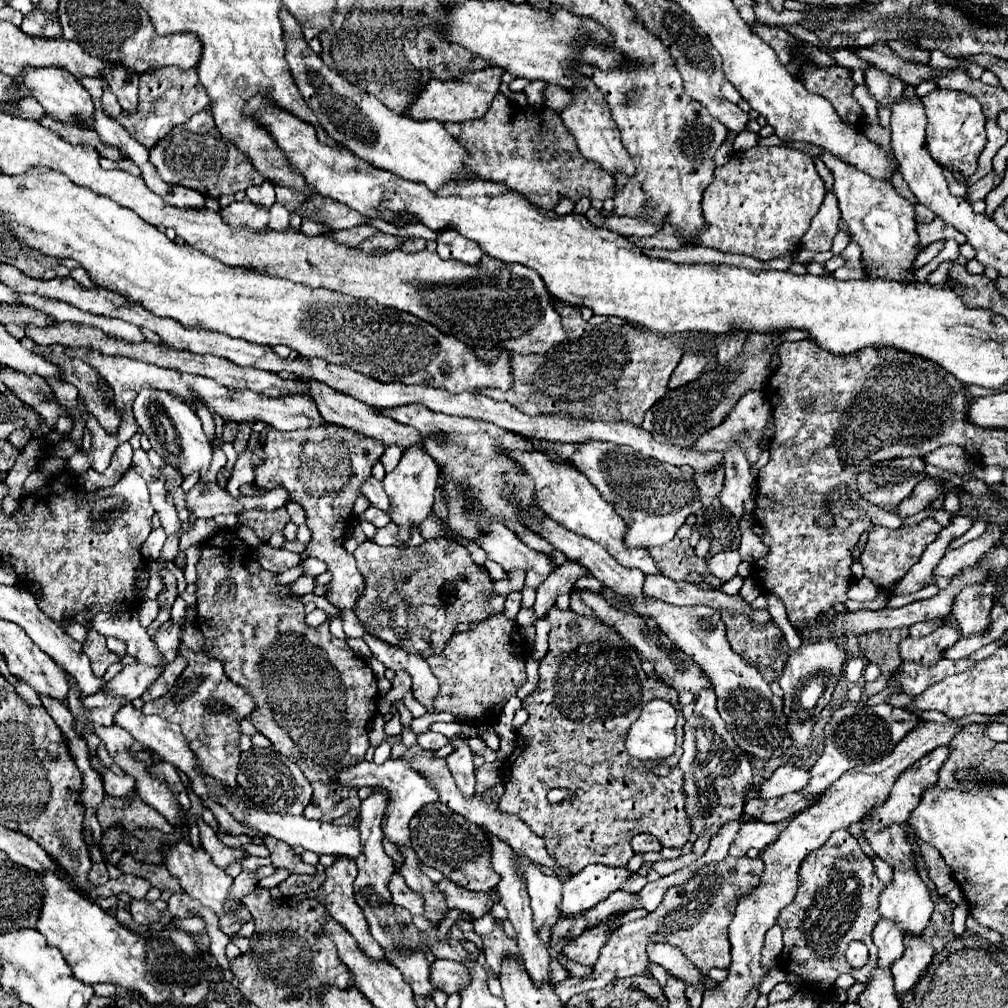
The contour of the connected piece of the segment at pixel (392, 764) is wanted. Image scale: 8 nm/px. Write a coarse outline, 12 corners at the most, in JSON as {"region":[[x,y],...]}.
{"region":[[407,760],[359,762],[337,774],[345,786],[383,786],[383,832],[409,842],[409,820],[439,800]]}

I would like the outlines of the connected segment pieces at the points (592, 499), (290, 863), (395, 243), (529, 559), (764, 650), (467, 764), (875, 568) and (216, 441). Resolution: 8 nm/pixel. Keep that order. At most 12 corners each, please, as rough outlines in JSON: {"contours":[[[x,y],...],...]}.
{"contours":[[[511,452],[535,480],[537,504],[619,564],[659,574],[595,486],[543,452]],[[269,836],[263,844],[271,852],[269,858],[275,868],[289,868],[295,874],[315,874],[295,856],[289,844]],[[379,232],[361,242],[365,252],[399,248],[403,238]],[[503,524],[477,544],[505,572],[523,568],[527,588],[555,572],[545,554],[525,546]],[[719,612],[731,650],[769,682],[789,652],[773,620],[755,624],[745,612]],[[461,736],[445,758],[457,786],[467,796],[475,788],[473,754]],[[933,518],[871,528],[859,558],[877,586],[897,582],[937,538]],[[215,436],[213,449],[221,448],[227,457],[225,477],[231,475],[231,465],[237,459],[237,453],[232,443],[226,443]]]}

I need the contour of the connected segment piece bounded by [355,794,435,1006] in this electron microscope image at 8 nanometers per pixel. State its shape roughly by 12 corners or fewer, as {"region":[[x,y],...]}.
{"region":[[385,794],[361,802],[355,900],[371,936],[431,998],[429,962],[411,912],[391,902],[395,872],[381,840]]}

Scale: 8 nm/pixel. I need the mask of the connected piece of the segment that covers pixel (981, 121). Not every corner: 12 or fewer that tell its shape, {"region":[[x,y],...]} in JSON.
{"region":[[957,90],[921,98],[927,150],[969,178],[987,144],[981,104]]}

